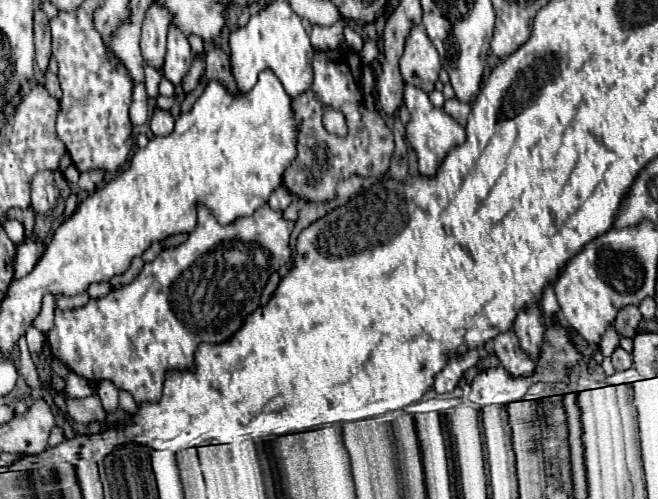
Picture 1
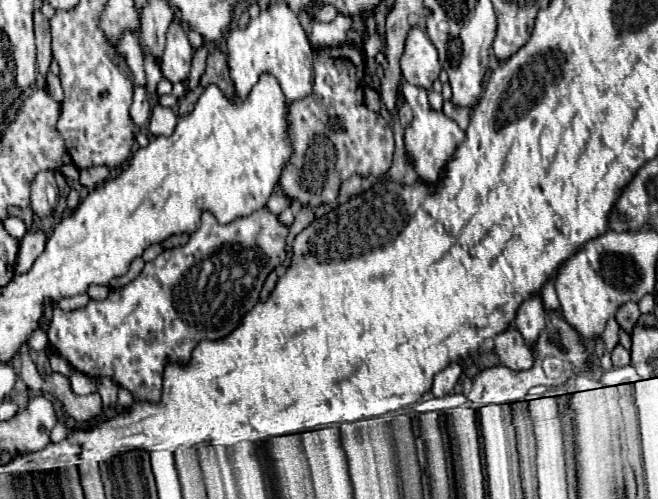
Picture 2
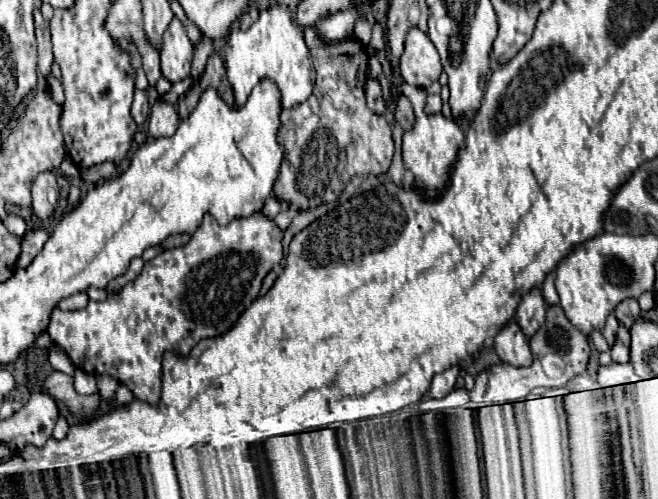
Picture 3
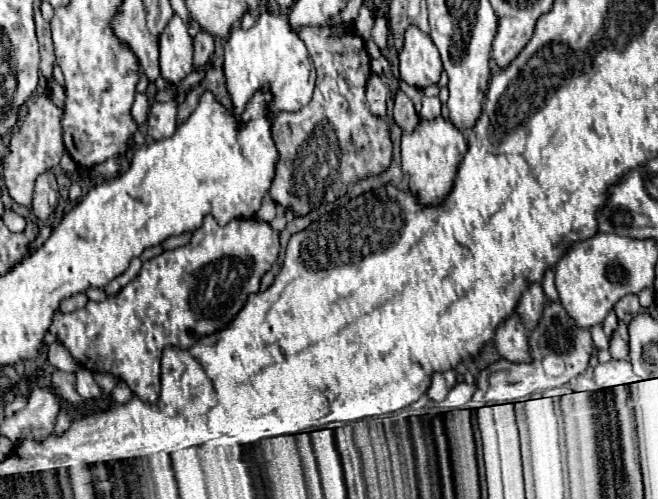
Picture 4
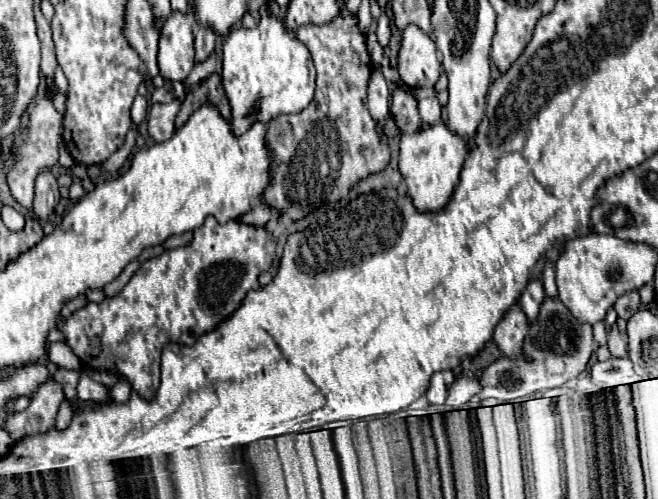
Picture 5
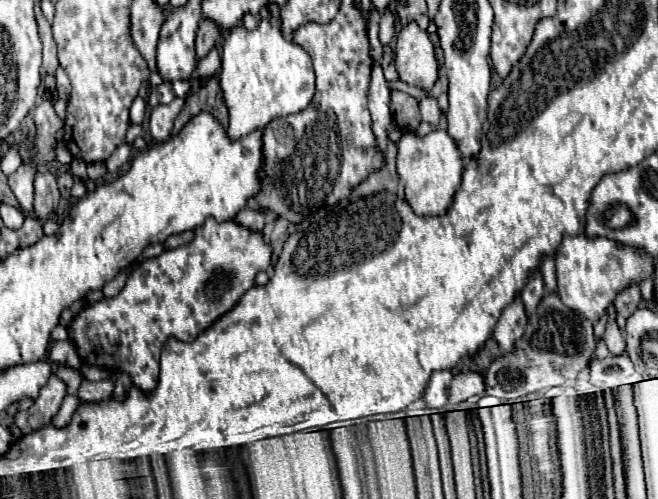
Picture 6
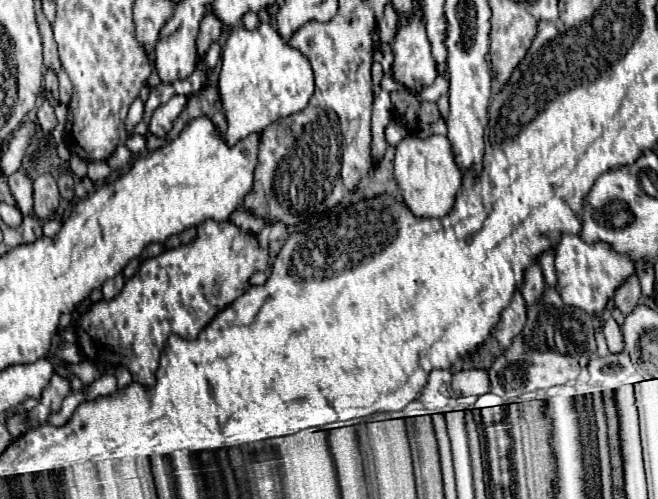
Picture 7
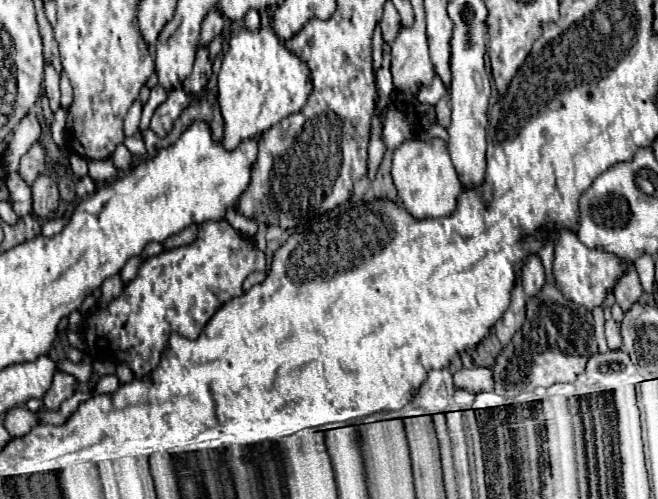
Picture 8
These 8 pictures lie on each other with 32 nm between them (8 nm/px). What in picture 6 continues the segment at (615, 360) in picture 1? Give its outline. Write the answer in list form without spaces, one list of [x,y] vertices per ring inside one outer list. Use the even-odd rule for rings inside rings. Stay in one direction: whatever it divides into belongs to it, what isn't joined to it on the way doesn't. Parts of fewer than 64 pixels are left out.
[[[610,320],[610,322],[606,324],[604,340],[606,340],[606,346],[608,346],[608,350],[610,350],[612,354],[624,354],[626,344],[624,344],[624,338],[622,338],[622,334],[620,334],[620,330],[618,330],[618,326],[616,326],[614,320]]]

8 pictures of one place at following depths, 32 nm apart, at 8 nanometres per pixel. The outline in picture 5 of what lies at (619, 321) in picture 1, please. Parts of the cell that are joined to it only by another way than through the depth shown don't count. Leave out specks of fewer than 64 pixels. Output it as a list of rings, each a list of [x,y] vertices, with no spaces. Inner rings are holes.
[[[626,292],[624,296],[620,296],[620,300],[614,302],[614,308],[616,308],[620,318],[628,320],[640,308],[640,294],[638,292]]]

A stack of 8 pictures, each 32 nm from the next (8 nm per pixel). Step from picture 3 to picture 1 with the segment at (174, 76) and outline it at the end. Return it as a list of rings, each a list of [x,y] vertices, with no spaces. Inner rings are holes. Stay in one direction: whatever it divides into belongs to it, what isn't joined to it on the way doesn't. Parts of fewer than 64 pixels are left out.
[[[174,24],[168,28],[168,48],[164,56],[162,74],[172,82],[180,84],[192,66],[192,50],[188,38]]]

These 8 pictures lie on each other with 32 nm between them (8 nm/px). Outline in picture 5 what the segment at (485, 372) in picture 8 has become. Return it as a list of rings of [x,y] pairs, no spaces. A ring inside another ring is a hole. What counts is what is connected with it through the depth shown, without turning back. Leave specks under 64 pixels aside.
[[[458,376],[451,385],[446,404],[450,404],[450,406],[462,406],[464,402],[468,402],[478,392],[480,392],[480,380],[476,376],[474,378]]]

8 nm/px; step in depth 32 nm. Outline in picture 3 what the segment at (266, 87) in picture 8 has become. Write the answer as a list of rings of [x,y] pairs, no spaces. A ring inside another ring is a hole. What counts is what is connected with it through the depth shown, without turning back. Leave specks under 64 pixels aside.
[[[274,6],[260,12],[258,20],[244,32],[232,28],[226,42],[226,74],[234,92],[236,106],[244,106],[258,80],[272,80],[280,92],[280,106],[294,108],[312,94],[312,56],[304,42],[302,28],[292,22],[292,12],[286,6]]]

